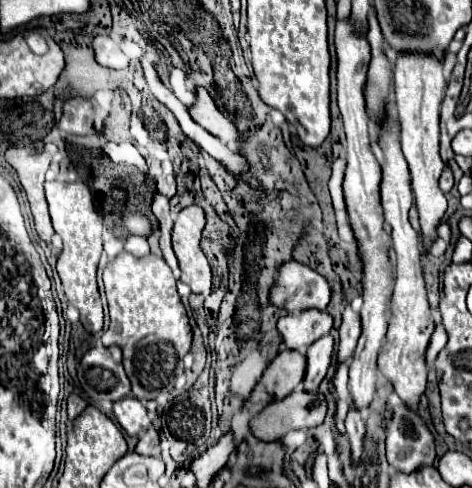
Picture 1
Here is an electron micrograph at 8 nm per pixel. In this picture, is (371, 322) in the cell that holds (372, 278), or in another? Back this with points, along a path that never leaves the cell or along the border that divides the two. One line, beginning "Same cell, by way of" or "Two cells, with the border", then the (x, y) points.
Same cell, by way of (376, 299)

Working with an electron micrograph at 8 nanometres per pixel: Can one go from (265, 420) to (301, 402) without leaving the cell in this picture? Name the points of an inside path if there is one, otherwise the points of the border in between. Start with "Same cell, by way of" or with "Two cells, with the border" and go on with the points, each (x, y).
Same cell, by way of (283, 412)

